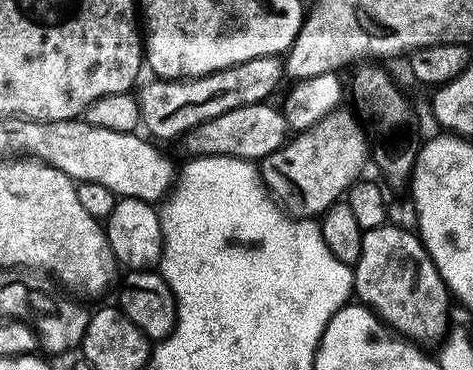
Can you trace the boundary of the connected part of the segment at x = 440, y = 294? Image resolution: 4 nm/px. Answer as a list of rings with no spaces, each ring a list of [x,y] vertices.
[[[392,224],[364,231],[362,252],[354,264],[354,294],[363,305],[375,310],[397,334],[417,344],[443,339],[449,329],[450,291],[424,249],[424,243],[413,231],[411,234]]]

